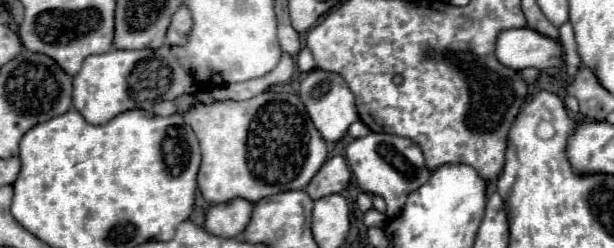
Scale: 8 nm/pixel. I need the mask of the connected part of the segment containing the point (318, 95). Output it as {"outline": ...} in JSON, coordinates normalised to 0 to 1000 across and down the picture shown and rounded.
{"outline":[[[505,286],[495,327],[489,335],[489,399],[495,407],[502,464],[508,472],[508,496],[515,520],[521,520],[524,552],[531,569],[550,569],[567,512],[583,488],[583,448],[577,415],[577,383],[564,335],[564,319],[554,294],[537,294],[537,286]]]}

